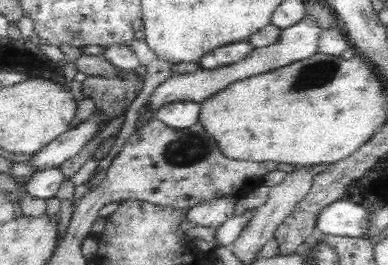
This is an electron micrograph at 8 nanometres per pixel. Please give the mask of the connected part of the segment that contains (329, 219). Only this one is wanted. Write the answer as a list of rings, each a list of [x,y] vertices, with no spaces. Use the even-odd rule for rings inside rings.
[[[347,199],[325,205],[315,217],[315,231],[333,237],[359,237],[365,233],[367,211]]]

